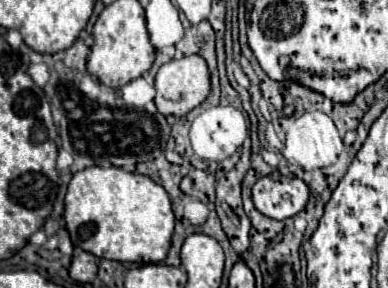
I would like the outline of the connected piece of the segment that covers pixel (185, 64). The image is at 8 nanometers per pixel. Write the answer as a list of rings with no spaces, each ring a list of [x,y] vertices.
[[[185,55],[181,59],[171,59],[169,63],[165,63],[155,77],[155,105],[157,109],[167,117],[183,117],[187,115],[191,109],[195,109],[197,105],[201,105],[205,101],[205,97],[209,95],[211,83],[209,83],[209,69],[207,63],[201,55]]]

